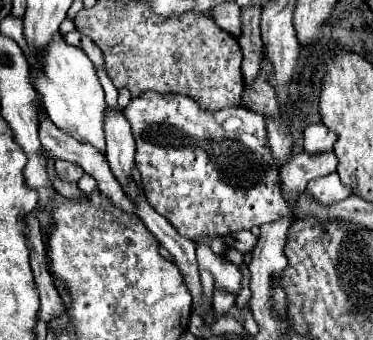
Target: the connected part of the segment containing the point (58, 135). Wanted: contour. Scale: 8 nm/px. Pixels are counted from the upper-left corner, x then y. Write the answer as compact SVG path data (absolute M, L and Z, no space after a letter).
M46 113L40 119L38 129L40 129L40 143L50 153L52 159L66 159L66 161L78 163L88 175L92 175L98 181L98 187L102 189L102 193L112 197L114 205L118 205L126 213L134 213L134 207L130 205L130 199L124 195L116 177L112 175L106 157L98 153L94 145L78 141L70 133L58 129L50 121L50 117L46 117Z

